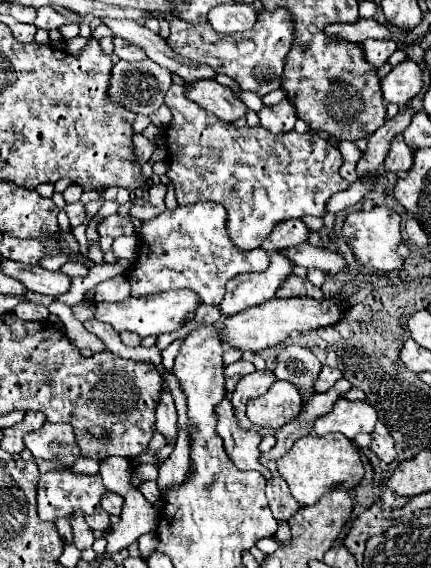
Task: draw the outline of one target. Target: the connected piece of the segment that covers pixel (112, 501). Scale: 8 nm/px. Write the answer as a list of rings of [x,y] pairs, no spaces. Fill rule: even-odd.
[[[107,490],[107,492],[103,494],[103,498],[101,498],[101,506],[103,506],[109,514],[119,516],[119,514],[121,514],[121,510],[123,510],[123,498],[121,498],[119,494],[115,494],[115,492]]]

